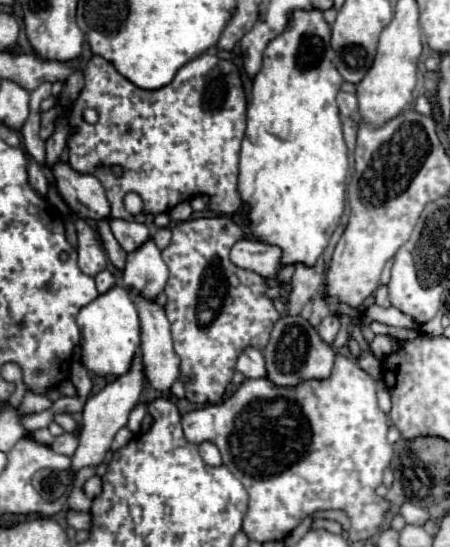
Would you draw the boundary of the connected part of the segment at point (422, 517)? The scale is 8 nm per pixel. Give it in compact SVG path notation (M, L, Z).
M403 504L401 506L401 516L407 520L407 524L415 524L415 526L423 526L429 520L427 510L415 506L415 504Z

